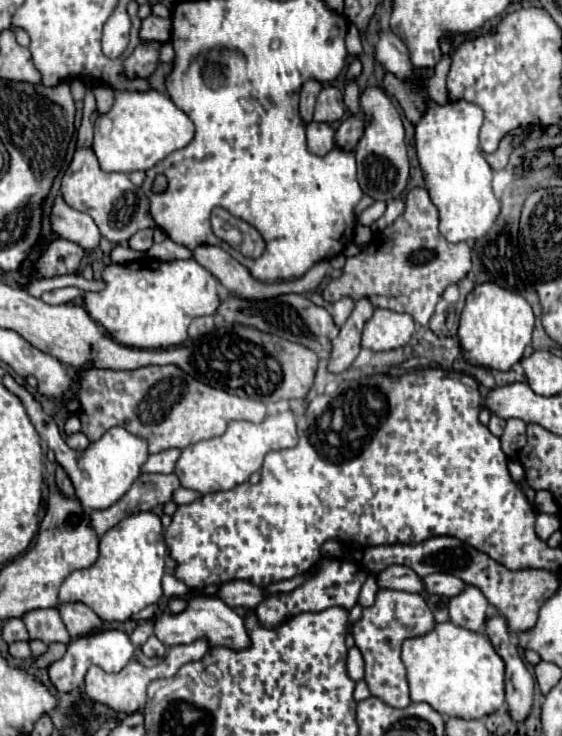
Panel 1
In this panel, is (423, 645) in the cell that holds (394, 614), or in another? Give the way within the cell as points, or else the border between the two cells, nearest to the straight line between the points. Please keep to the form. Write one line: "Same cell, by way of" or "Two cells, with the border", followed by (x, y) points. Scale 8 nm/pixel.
Two cells, with the border (411, 703), (406, 667), (401, 659), (401, 649), (406, 640), (428, 634), (437, 623)

